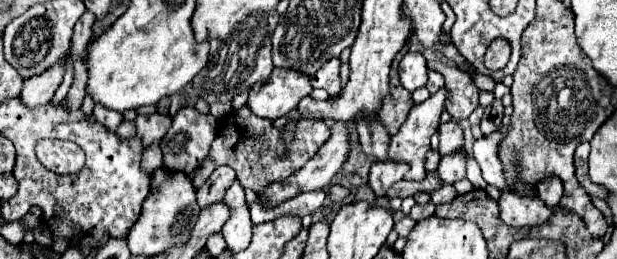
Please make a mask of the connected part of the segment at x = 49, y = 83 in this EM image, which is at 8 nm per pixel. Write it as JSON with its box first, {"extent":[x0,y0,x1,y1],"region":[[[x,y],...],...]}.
{"extent":[21,54,69,108],"region":[[[69,54],[65,58],[61,58],[59,62],[55,62],[49,70],[45,70],[43,74],[37,74],[33,78],[23,80],[23,92],[21,98],[29,108],[37,108],[37,106],[45,106],[47,102],[51,102],[55,90],[59,88],[59,84],[63,82],[63,74],[65,74],[65,66],[67,66]]]}

